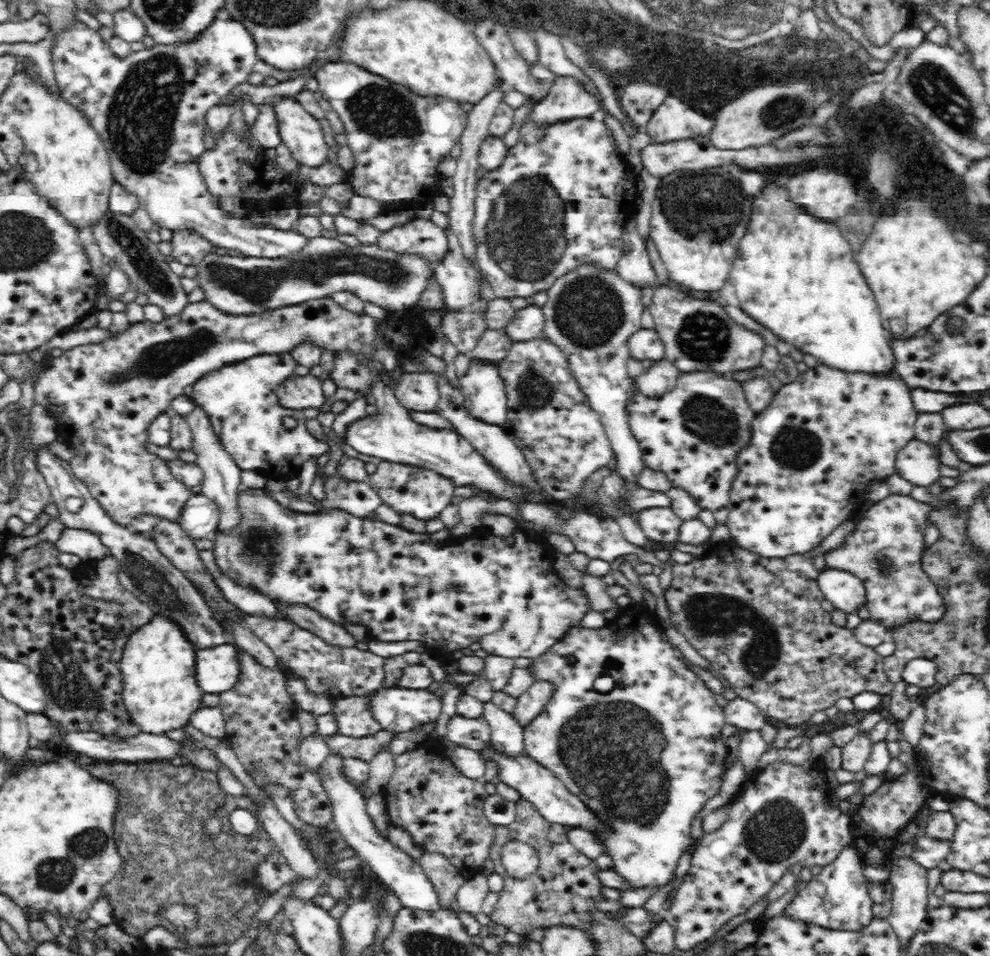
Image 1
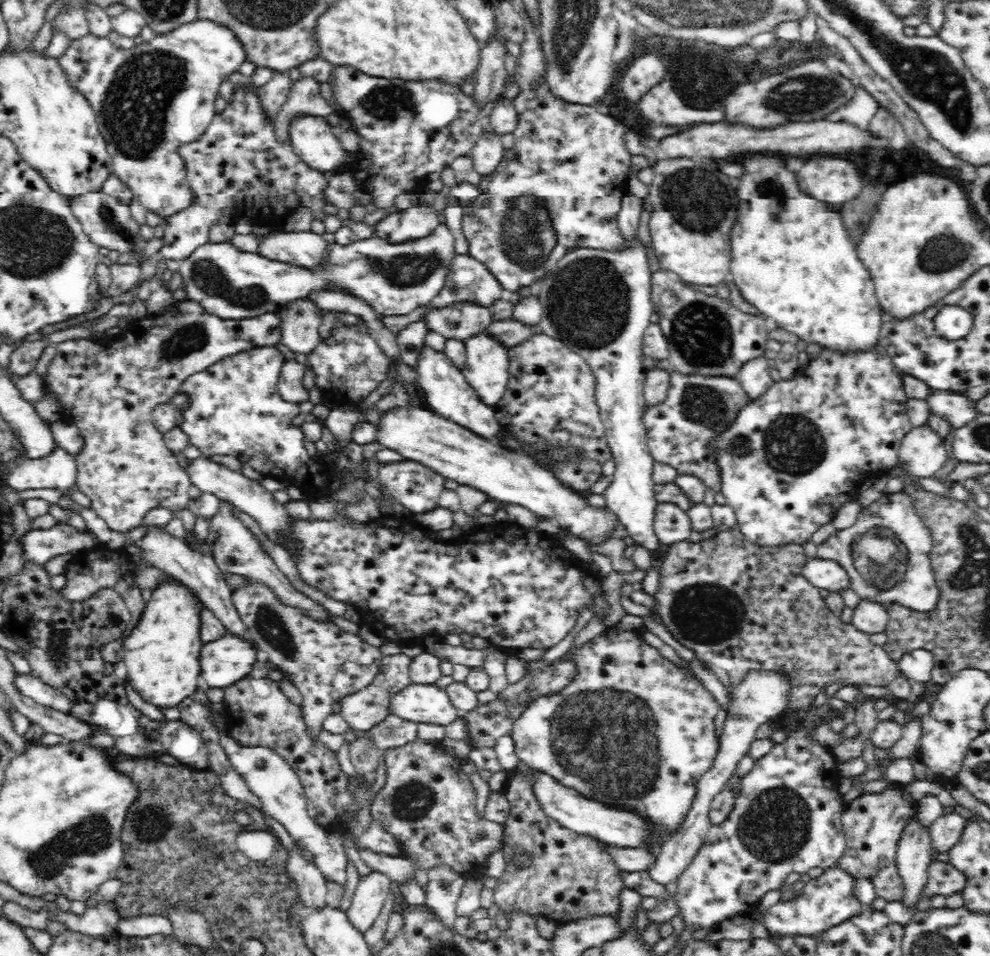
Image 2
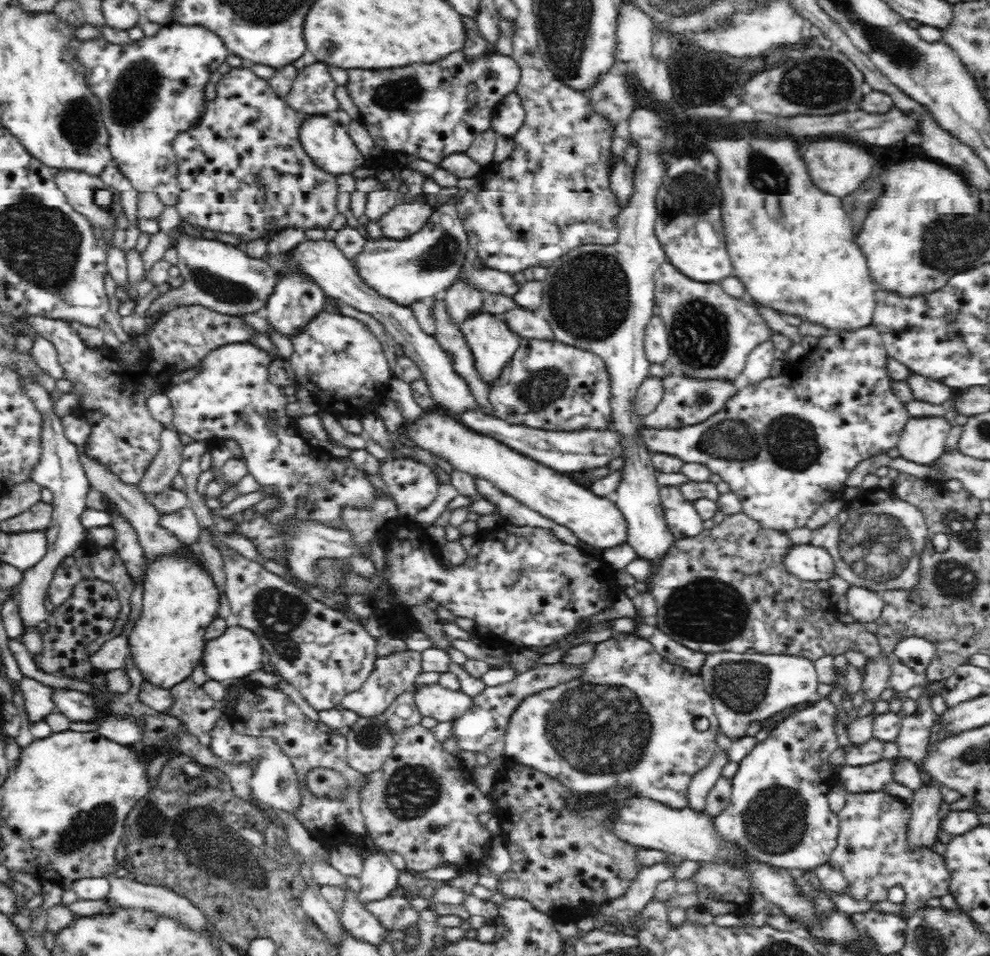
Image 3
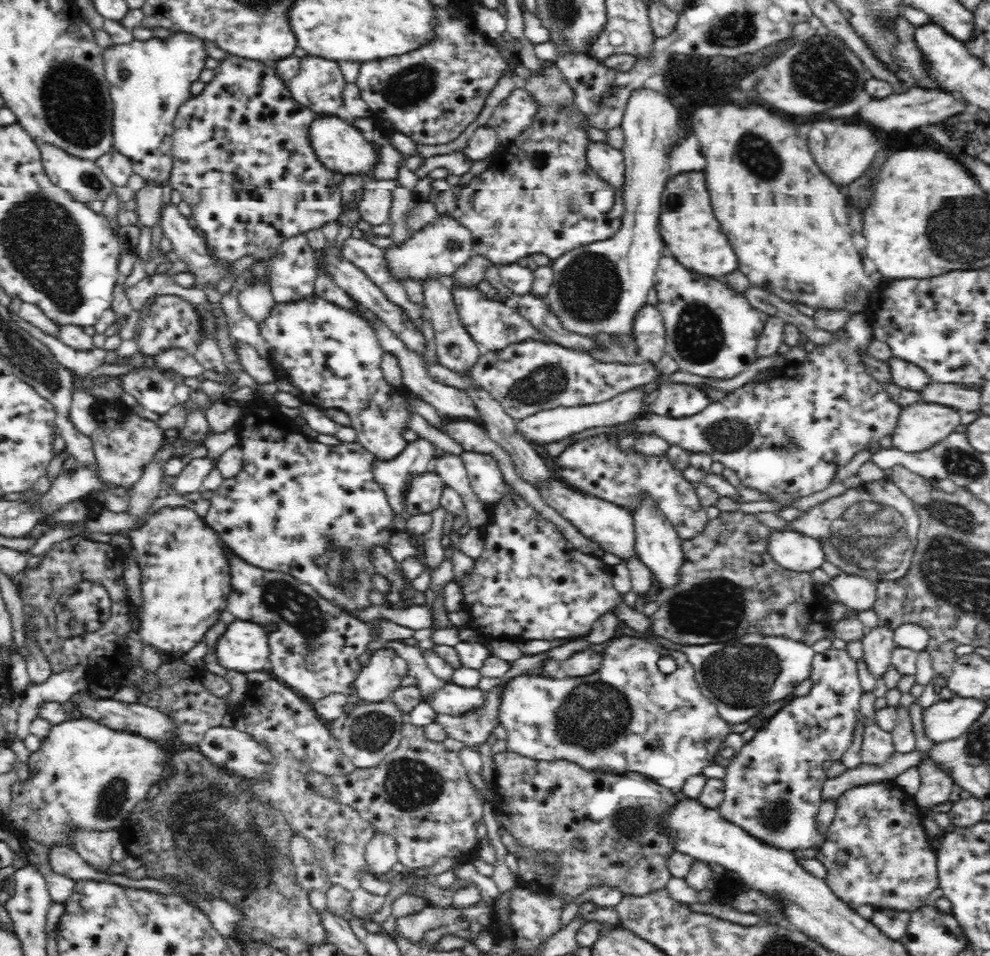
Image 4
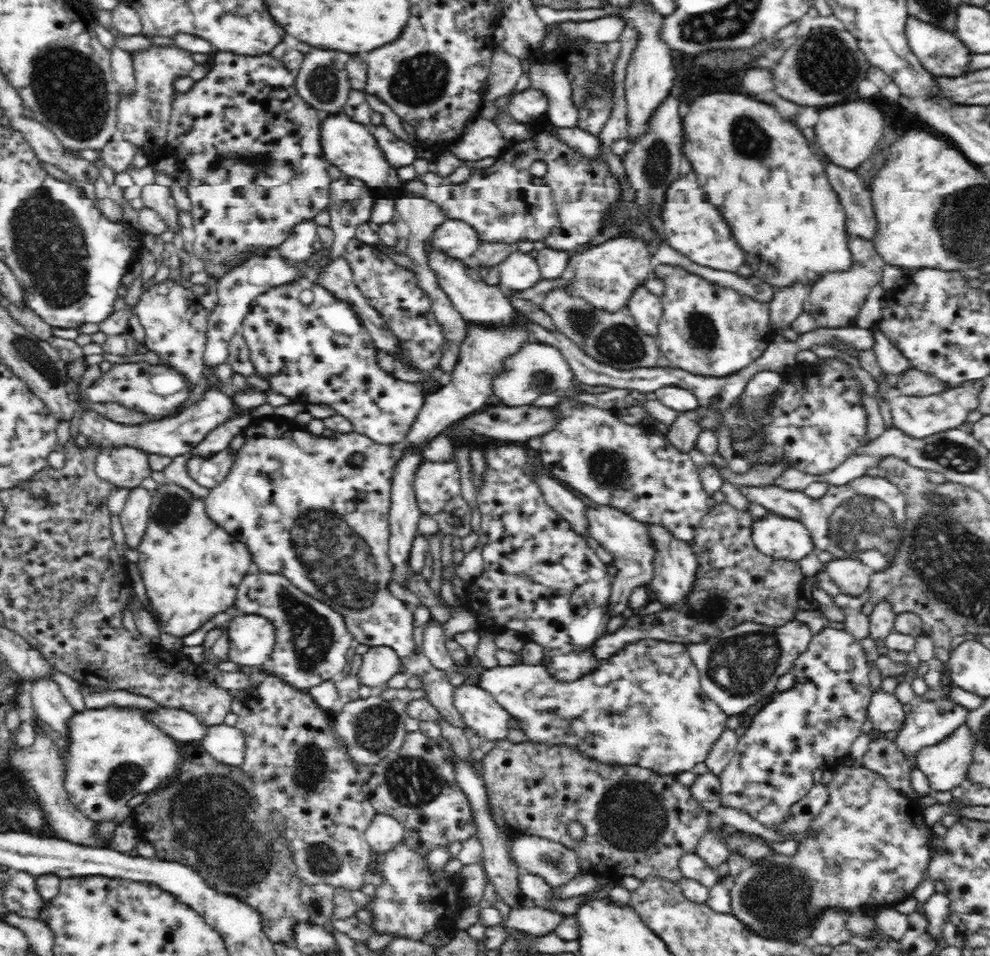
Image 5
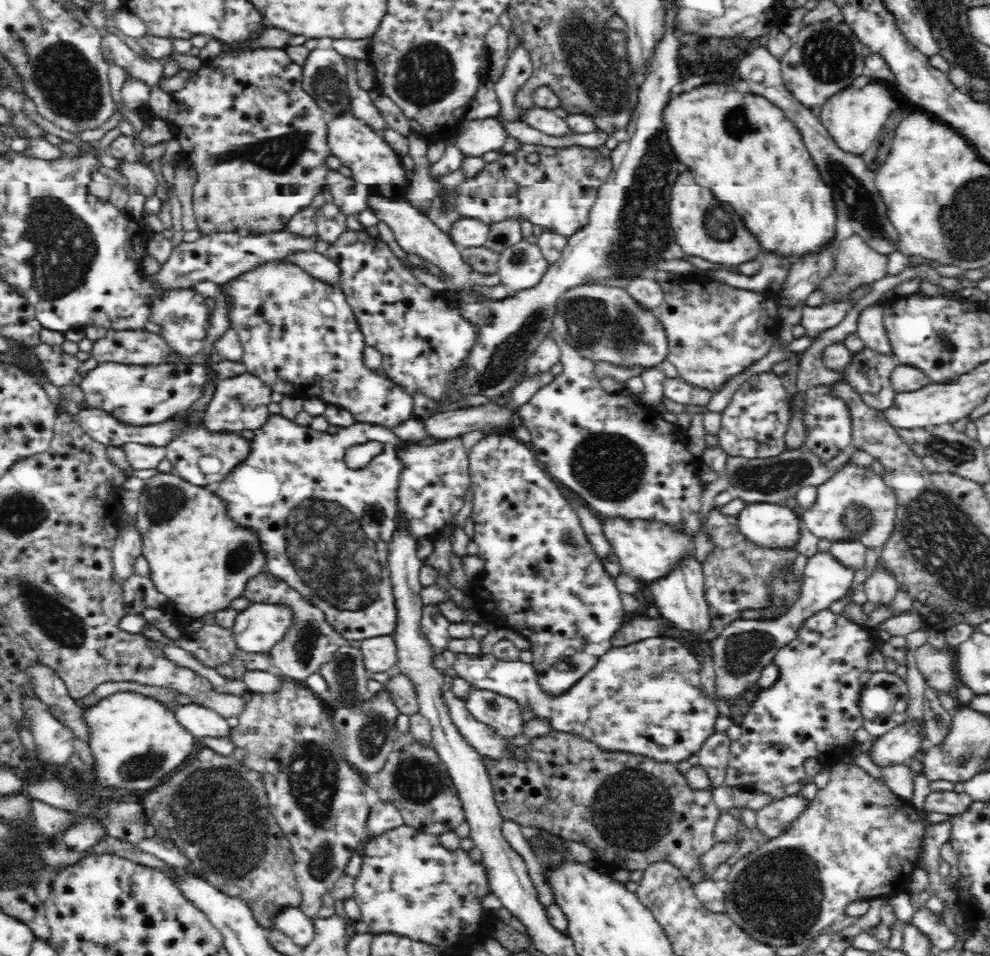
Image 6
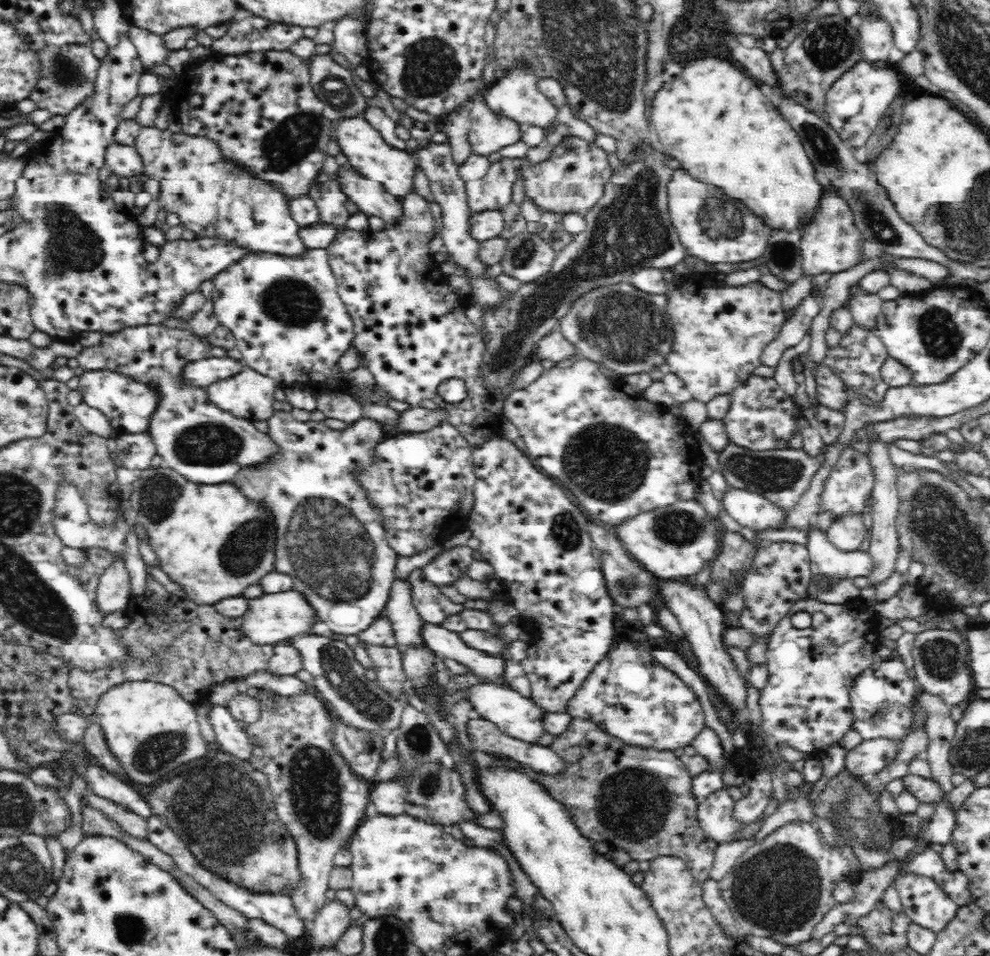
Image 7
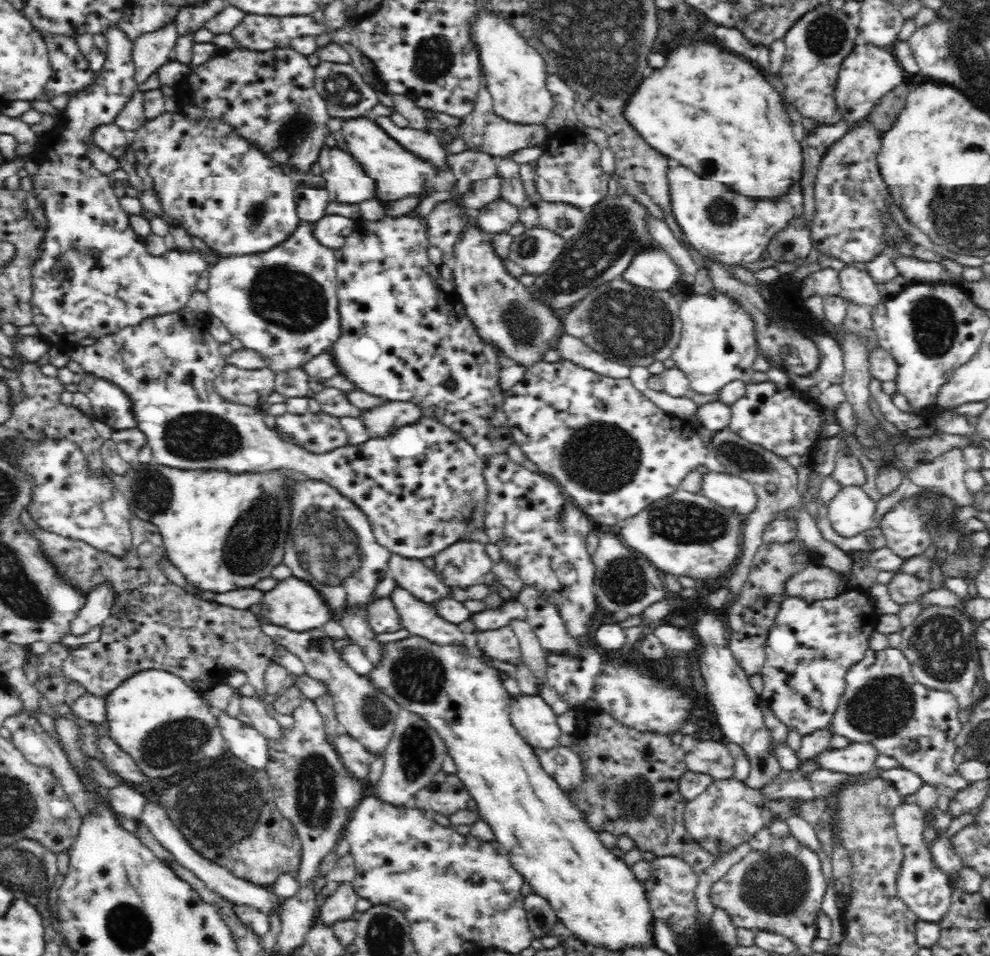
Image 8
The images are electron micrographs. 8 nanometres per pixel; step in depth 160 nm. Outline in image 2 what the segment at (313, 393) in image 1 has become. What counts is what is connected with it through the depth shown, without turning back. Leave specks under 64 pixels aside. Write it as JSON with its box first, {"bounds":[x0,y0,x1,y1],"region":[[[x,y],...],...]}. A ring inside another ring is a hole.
{"bounds":[277,360,309,404],"region":[[[284,360],[277,382],[280,396],[292,403],[300,404],[309,400],[308,389],[302,383],[306,366],[294,360]]]}

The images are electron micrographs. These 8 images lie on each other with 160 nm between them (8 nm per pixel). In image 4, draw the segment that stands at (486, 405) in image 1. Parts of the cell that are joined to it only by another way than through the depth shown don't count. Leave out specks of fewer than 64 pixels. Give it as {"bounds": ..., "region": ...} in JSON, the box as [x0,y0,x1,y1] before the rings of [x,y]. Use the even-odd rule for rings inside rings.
{"bounds":[447,279,556,350],"region":[[[447,279],[460,321],[472,339],[484,350],[500,350],[510,344],[517,344],[526,340],[541,341],[556,344],[544,331],[534,327],[532,321],[522,316],[516,309],[506,306],[502,300],[486,297],[477,286],[465,285],[461,281]]]}

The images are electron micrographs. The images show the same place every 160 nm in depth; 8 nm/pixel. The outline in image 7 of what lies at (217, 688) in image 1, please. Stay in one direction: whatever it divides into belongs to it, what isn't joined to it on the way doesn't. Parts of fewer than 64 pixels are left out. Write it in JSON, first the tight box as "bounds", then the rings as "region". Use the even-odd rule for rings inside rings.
{"bounds":[245,589,317,644],"region":[[[286,589],[286,592],[264,594],[249,602],[249,608],[245,618],[246,635],[258,644],[284,642],[286,639],[310,633],[312,626],[317,623],[317,613],[308,602],[307,597],[298,589]]]}

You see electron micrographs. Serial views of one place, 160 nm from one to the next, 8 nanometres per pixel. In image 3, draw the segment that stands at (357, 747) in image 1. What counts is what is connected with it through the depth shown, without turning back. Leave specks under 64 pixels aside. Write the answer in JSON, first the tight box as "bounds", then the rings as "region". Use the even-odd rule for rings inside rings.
{"bounds":[384,687,422,735],"region":[[[414,687],[399,694],[387,706],[384,716],[394,735],[407,726],[418,724],[422,718],[422,713],[420,713],[416,699],[414,699]]]}

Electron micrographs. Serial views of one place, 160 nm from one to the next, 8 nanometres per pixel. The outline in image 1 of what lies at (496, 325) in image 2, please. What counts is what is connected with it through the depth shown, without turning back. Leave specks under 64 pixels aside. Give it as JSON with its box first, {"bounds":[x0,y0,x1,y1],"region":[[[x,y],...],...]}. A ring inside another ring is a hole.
{"bounds":[470,329,515,363],"region":[[[487,329],[482,333],[482,337],[478,339],[476,347],[470,353],[470,360],[484,359],[485,361],[494,361],[499,363],[503,358],[508,356],[510,348],[513,347],[515,341],[503,329]]]}

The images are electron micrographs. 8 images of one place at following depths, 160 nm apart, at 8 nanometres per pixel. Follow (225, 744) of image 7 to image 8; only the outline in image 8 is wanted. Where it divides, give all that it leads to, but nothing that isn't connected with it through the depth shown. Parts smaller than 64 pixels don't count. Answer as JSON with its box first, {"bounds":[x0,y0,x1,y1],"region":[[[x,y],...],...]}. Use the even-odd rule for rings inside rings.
{"bounds":[217,711,270,771],"region":[[[218,711],[217,716],[226,739],[226,750],[252,768],[266,771],[270,762],[270,741],[254,727],[248,727],[237,717],[230,717],[226,711]]]}

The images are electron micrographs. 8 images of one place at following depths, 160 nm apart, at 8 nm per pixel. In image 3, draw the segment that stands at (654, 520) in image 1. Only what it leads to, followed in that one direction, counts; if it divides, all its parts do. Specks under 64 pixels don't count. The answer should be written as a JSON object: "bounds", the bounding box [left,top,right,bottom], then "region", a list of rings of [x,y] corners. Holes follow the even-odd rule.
{"bounds":[659,486,704,539],"region":[[[660,486],[659,495],[664,516],[676,539],[692,538],[704,530],[704,519],[677,486]]]}

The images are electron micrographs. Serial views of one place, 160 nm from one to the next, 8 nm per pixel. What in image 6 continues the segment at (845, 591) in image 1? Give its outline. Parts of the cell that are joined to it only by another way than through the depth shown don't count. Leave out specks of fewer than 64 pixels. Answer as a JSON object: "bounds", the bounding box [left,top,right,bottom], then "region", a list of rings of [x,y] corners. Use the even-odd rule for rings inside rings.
{"bounds":[736,502,799,549],"region":[[[749,502],[736,517],[741,534],[759,547],[792,549],[798,542],[799,520],[784,504]]]}

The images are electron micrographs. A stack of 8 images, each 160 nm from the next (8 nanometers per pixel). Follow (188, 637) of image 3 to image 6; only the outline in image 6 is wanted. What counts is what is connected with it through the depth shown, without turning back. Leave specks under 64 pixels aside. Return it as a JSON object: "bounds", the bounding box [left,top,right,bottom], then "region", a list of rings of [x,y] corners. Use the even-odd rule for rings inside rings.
{"bounds":[135,472,267,619],"region":[[[159,472],[155,476],[145,480],[144,488],[141,490],[139,497],[139,507],[136,512],[135,526],[140,532],[140,537],[143,541],[143,556],[148,560],[151,569],[152,581],[156,583],[158,590],[162,592],[168,599],[167,608],[170,608],[176,615],[183,616],[183,619],[192,618],[198,619],[204,615],[210,613],[218,613],[220,610],[224,610],[230,607],[230,604],[236,600],[245,596],[246,584],[250,580],[253,580],[258,574],[266,572],[267,555],[263,548],[261,537],[258,530],[254,528],[247,528],[246,525],[241,525],[237,520],[234,520],[229,513],[229,504],[226,503],[226,499],[218,492],[212,492],[206,487],[196,486],[195,484],[187,483],[180,475],[174,472]]]}

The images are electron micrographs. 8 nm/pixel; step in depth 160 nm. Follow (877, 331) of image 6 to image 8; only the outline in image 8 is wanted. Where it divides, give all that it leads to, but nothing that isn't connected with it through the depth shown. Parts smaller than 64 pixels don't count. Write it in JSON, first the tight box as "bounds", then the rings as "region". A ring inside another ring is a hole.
{"bounds":[839,263,884,307],"region":[[[846,263],[839,272],[839,279],[842,285],[840,296],[844,297],[844,300],[852,299],[867,307],[874,307],[884,300],[868,270],[858,270],[854,263]]]}

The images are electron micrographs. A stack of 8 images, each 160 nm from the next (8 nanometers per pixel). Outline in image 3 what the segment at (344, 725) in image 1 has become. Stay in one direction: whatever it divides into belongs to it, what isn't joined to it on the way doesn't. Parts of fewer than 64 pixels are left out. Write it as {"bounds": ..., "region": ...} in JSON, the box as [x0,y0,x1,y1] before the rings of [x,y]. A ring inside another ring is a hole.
{"bounds":[342,649,423,717],"region":[[[407,649],[401,652],[388,652],[388,655],[376,657],[369,678],[356,691],[346,695],[342,700],[345,713],[352,712],[357,717],[370,717],[386,711],[387,706],[406,689],[414,687],[416,676],[423,672],[422,653],[419,650]]]}

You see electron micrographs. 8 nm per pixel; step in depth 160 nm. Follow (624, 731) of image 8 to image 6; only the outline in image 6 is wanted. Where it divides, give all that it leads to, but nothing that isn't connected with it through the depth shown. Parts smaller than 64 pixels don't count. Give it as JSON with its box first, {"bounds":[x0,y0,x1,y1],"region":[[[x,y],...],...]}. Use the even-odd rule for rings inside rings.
{"bounds":[482,729,720,884],"region":[[[556,729],[551,730],[547,735],[532,739],[528,745],[524,746],[524,749],[528,751],[528,760],[516,760],[509,754],[504,756],[502,760],[492,760],[487,756],[482,758],[487,768],[495,803],[500,809],[502,820],[512,820],[526,830],[546,828],[566,840],[573,840],[586,845],[587,848],[592,849],[597,854],[599,865],[605,869],[644,870],[654,861],[666,860],[678,867],[684,873],[684,876],[687,876],[690,882],[694,884],[707,879],[705,865],[702,864],[700,856],[714,846],[714,830],[720,810],[716,806],[710,790],[690,788],[685,775],[680,772],[676,763],[662,762],[654,759],[654,757],[635,755],[629,752],[606,751],[606,749],[594,743],[592,739],[586,739],[585,736],[578,733],[556,731]]]}

